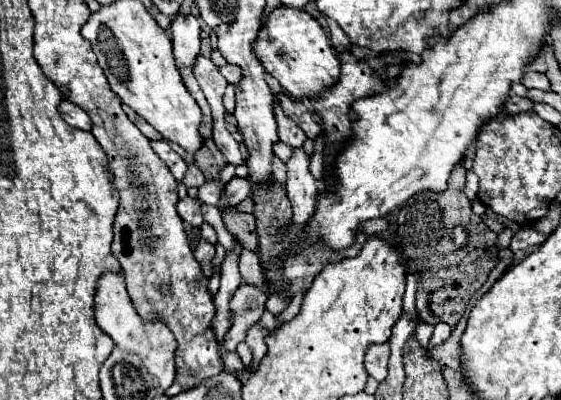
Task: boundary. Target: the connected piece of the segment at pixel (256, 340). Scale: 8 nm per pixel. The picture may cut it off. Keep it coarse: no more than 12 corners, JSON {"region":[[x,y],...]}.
{"region":[[255,323],[245,343],[253,351],[251,369],[267,355],[265,337],[271,331]]}

